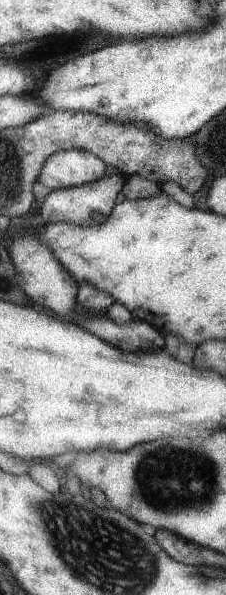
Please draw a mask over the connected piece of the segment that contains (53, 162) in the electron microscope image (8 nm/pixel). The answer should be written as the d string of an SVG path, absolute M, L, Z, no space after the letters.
M78 149L56 151L48 158L37 181L49 189L77 187L103 178L105 163L97 156Z

